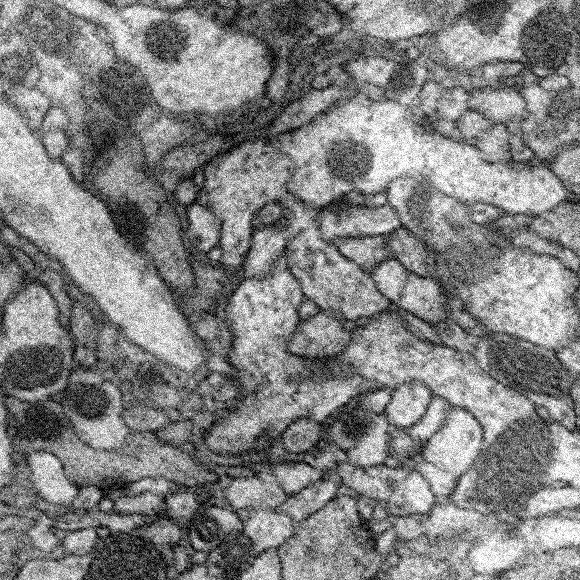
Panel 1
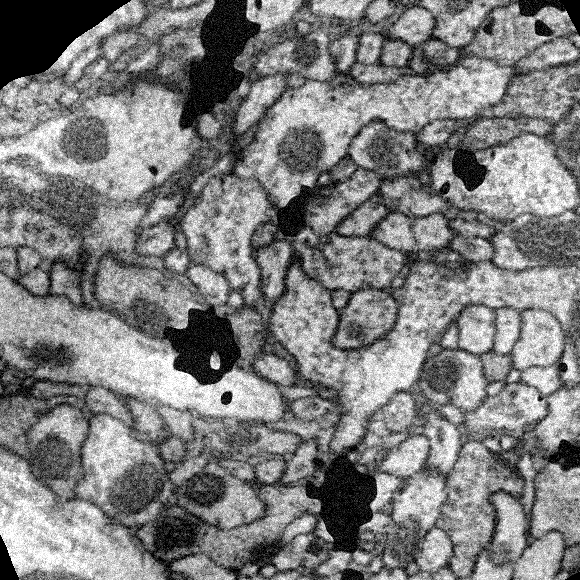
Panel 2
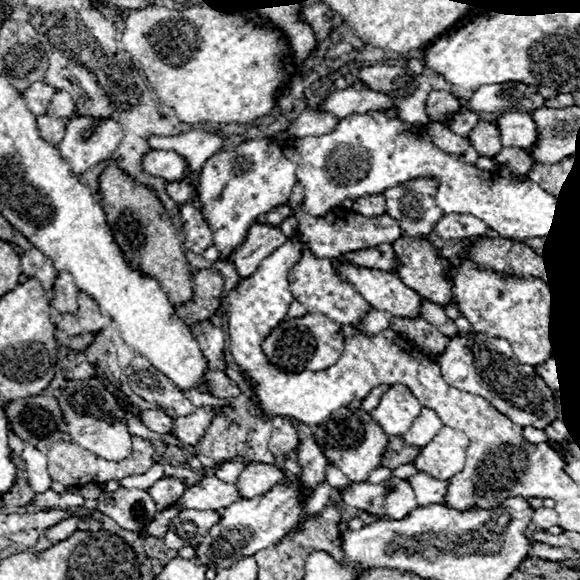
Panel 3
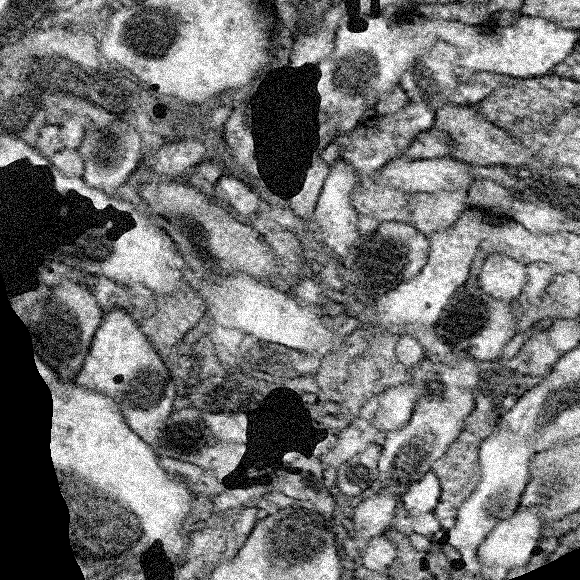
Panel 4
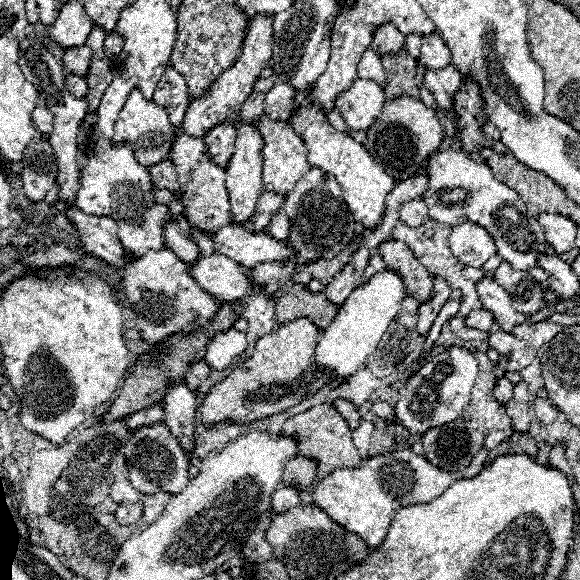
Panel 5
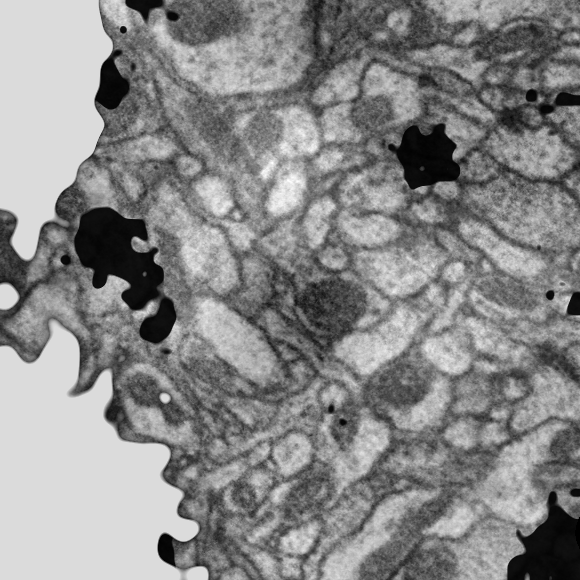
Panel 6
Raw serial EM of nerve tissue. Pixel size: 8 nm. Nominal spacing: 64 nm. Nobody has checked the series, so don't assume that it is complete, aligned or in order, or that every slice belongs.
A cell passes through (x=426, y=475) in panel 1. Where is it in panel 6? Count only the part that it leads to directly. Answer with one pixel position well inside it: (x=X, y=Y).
(x=497, y=433)

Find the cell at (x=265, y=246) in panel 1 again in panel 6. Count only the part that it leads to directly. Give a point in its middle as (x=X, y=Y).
(x=287, y=192)

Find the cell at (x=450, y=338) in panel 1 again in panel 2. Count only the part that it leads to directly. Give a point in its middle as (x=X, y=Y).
(x=476, y=250)

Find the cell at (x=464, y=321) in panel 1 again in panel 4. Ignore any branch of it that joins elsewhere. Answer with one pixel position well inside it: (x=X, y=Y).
(x=501, y=174)

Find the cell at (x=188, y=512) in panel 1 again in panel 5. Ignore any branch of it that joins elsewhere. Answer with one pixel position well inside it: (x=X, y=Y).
(x=480, y=318)

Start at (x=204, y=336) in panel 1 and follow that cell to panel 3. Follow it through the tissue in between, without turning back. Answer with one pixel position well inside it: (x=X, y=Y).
(x=212, y=340)

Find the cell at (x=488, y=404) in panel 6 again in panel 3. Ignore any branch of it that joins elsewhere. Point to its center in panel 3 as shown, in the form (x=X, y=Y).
(x=399, y=453)

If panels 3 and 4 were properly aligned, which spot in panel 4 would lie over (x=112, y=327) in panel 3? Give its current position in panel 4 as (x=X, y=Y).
(x=207, y=320)

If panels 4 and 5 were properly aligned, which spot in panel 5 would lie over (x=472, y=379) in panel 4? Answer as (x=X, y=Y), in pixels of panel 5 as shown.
(x=458, y=158)

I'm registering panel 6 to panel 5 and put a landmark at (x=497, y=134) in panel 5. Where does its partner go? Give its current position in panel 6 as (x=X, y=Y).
(x=401, y=488)

